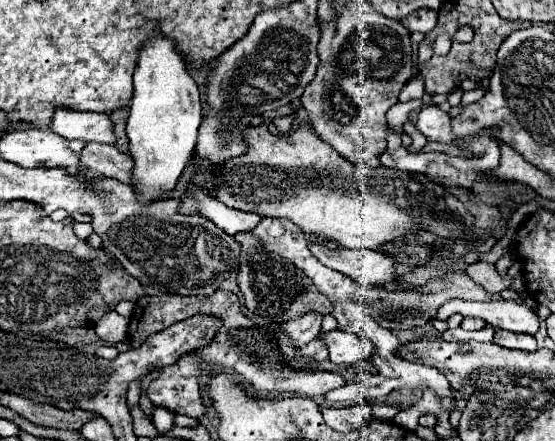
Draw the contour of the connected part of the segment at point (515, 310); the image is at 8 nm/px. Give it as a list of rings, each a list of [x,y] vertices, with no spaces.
[[[447,301],[447,305],[439,307],[437,317],[449,319],[451,315],[463,315],[463,317],[479,317],[491,327],[513,331],[513,333],[529,333],[535,335],[539,329],[537,313],[531,311],[525,305],[517,305],[515,301],[491,301],[491,303],[479,303],[479,301]]]

